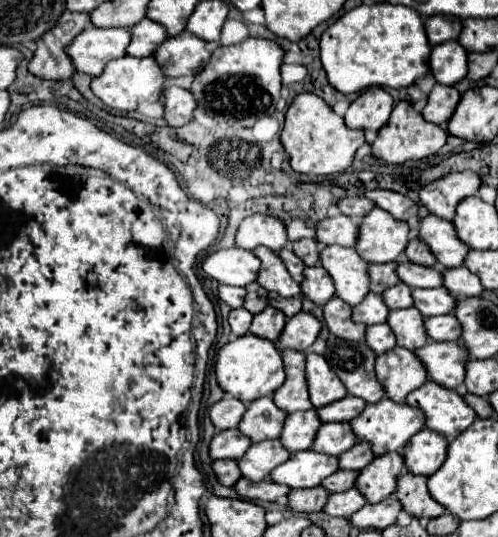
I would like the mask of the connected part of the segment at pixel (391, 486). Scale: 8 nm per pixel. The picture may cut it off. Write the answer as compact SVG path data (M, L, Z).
M400 453L380 455L360 471L356 487L366 497L368 503L380 503L382 499L396 491L396 481L402 469L404 457Z

